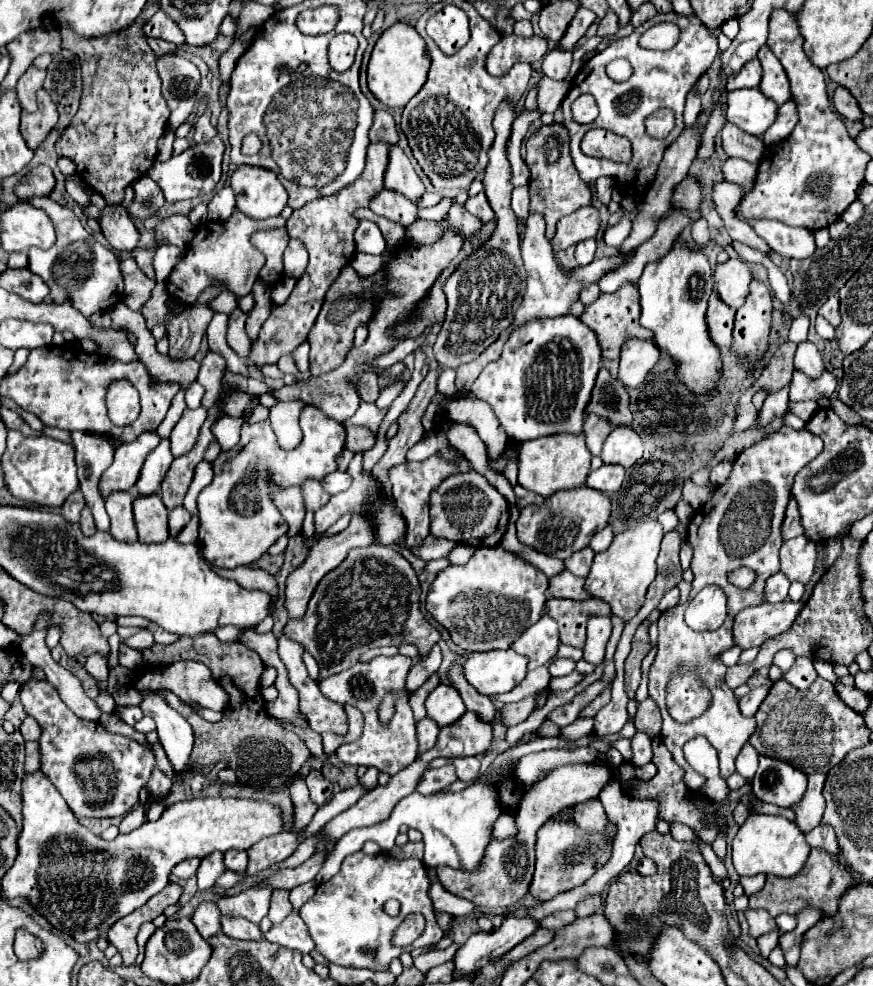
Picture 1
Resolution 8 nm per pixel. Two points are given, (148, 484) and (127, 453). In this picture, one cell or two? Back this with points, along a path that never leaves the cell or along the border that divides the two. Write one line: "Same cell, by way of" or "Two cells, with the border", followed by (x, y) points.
Two cells, with the border (134, 490), (148, 454), (158, 446), (161, 438)

